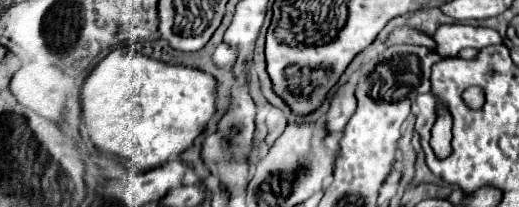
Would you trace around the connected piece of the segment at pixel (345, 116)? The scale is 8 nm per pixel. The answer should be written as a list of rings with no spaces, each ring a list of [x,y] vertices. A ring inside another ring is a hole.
[[[348,81],[330,99],[330,109],[328,109],[328,117],[326,117],[330,133],[340,133],[346,127],[346,123],[350,121],[350,117],[354,115],[354,111],[356,111],[354,91],[356,91],[356,81]]]

